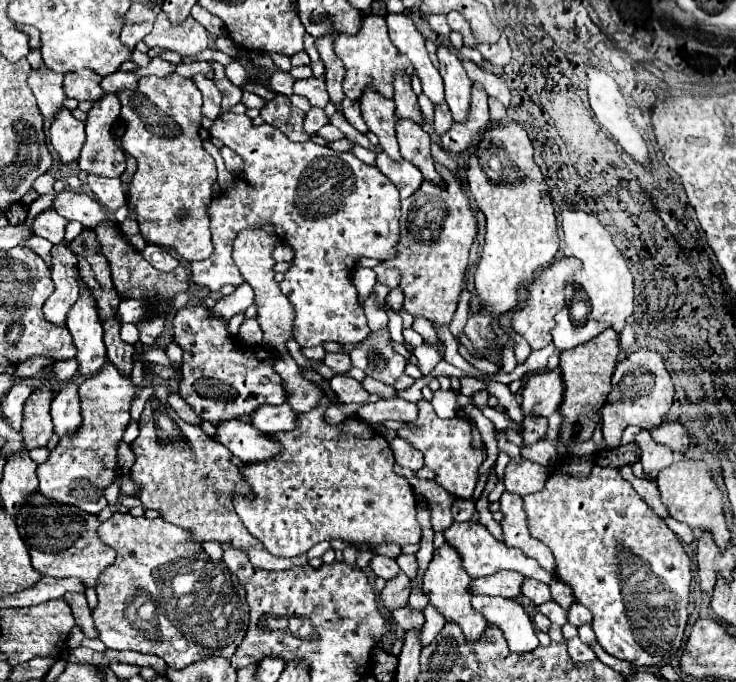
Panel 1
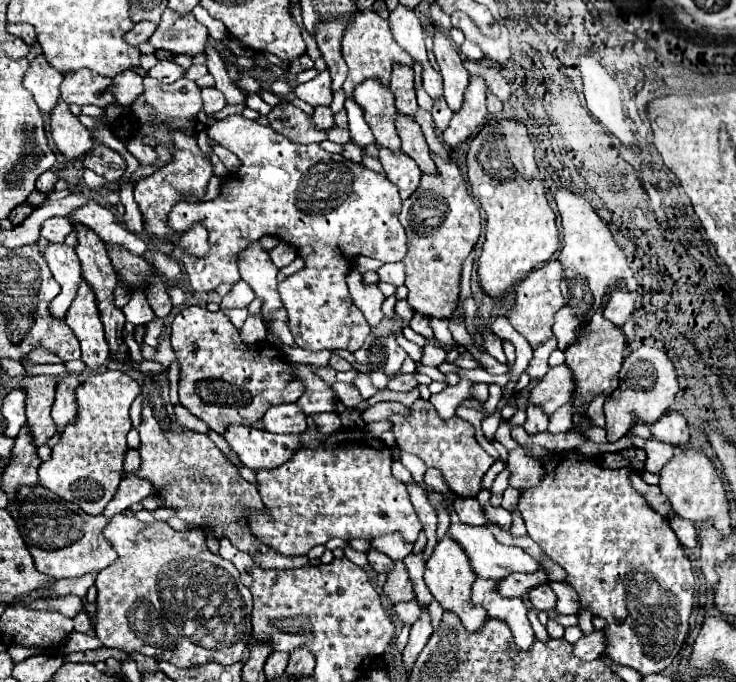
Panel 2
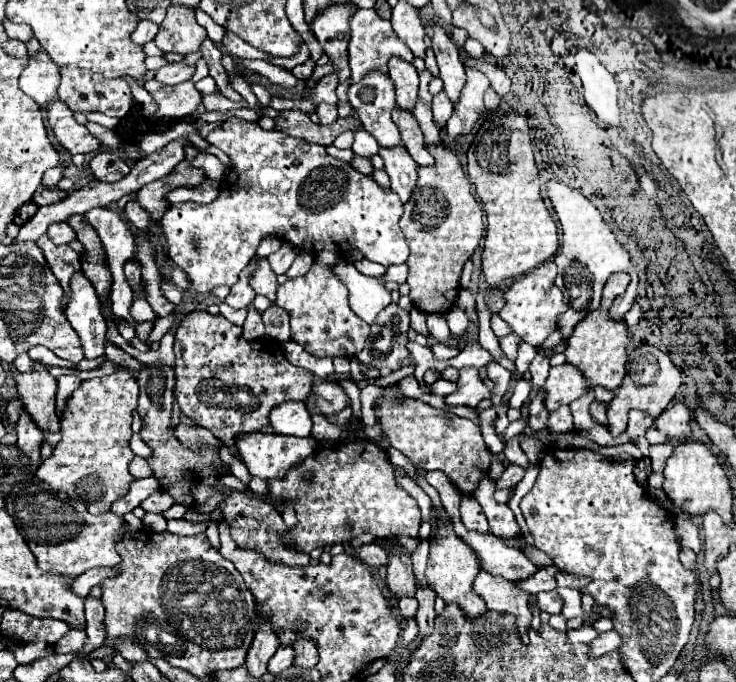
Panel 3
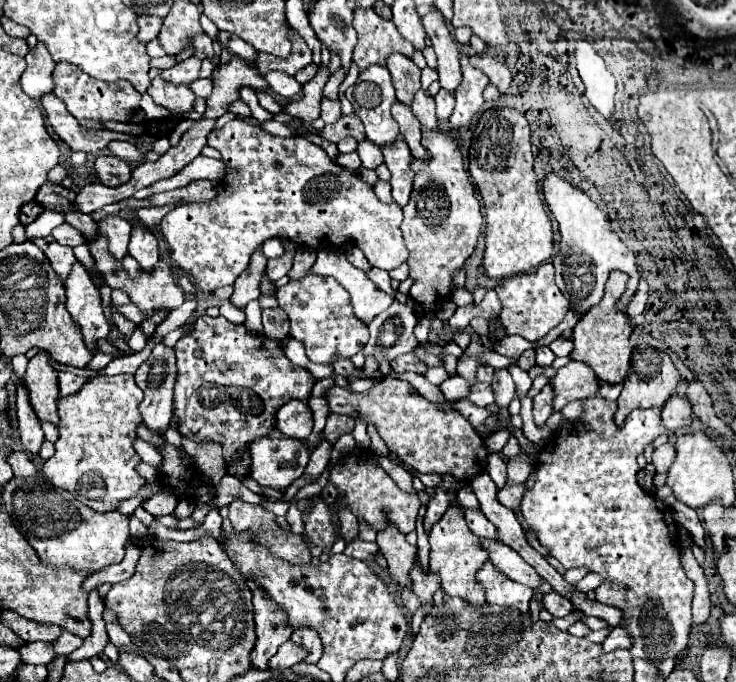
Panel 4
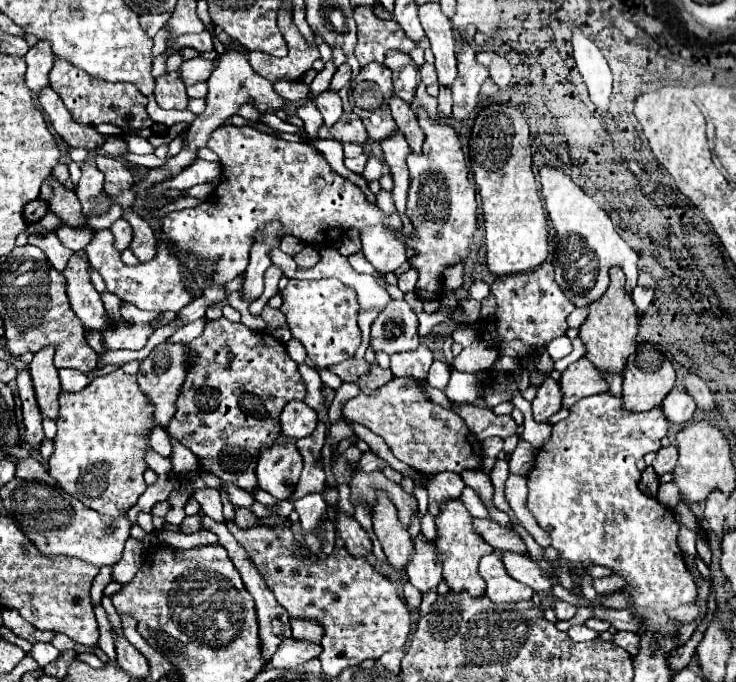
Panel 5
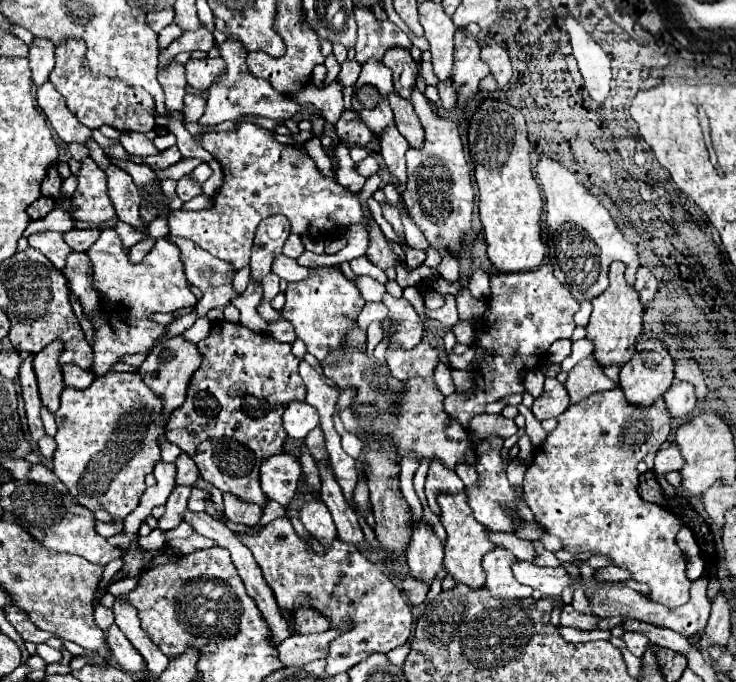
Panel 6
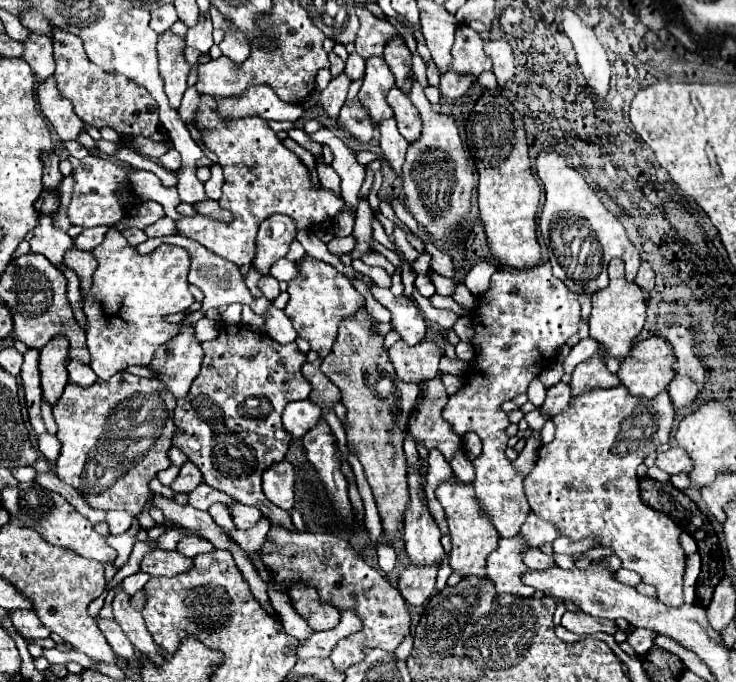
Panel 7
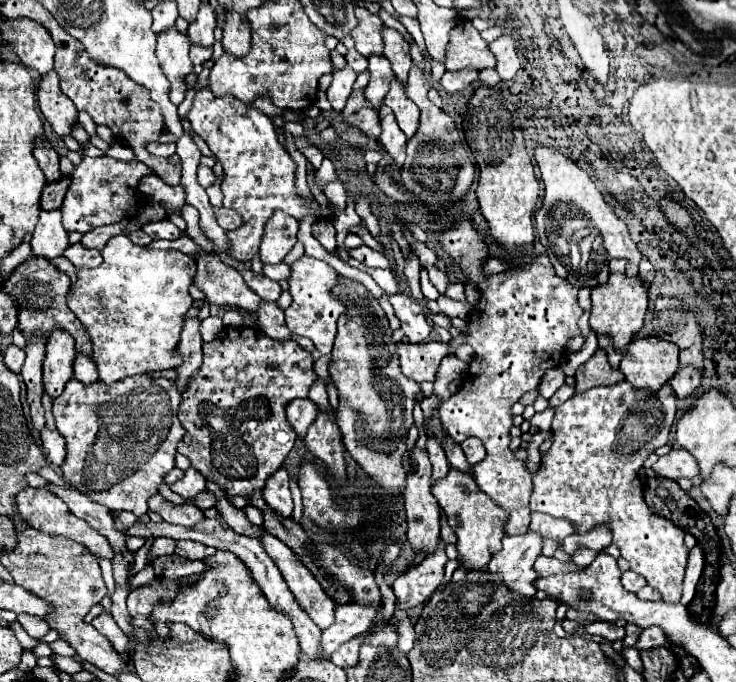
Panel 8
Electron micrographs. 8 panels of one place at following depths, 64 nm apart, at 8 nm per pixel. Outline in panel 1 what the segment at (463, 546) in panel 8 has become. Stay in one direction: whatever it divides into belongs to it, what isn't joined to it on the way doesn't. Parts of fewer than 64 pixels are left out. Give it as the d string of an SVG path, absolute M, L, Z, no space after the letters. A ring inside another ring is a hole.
M444 542L444 544L434 552L434 556L432 556L432 560L430 560L430 564L428 564L426 572L424 572L422 588L424 588L424 592L430 596L430 602L440 610L440 614L442 614L446 620L456 620L456 624L460 624L460 628L462 628L462 632L464 632L464 636L466 636L468 640L478 640L480 634L484 632L484 628L488 626L488 622L484 622L482 612L478 612L478 610L474 610L474 608L470 606L470 598L472 598L472 594L470 594L470 584L472 584L472 578L470 578L470 576L466 574L466 570L462 568L460 554L456 552L456 548L452 548L450 544Z

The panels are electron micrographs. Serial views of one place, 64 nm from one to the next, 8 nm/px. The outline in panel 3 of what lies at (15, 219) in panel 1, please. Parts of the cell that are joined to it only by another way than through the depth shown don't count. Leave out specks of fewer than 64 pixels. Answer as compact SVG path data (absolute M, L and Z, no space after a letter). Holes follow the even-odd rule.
M28 202L28 204L24 204L22 208L20 208L20 212L16 214L16 220L14 220L14 224L26 224L34 214L36 214L36 210L38 210L38 206L34 204L34 202Z

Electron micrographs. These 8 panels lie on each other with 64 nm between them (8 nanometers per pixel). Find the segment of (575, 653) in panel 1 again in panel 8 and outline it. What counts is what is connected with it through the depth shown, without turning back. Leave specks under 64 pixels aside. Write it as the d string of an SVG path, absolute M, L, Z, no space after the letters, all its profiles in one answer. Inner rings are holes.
M654 626L654 628L644 628L640 634L640 640L636 644L638 650L648 650L648 648L656 648L656 646L664 646L668 640L668 636L664 634L662 628Z

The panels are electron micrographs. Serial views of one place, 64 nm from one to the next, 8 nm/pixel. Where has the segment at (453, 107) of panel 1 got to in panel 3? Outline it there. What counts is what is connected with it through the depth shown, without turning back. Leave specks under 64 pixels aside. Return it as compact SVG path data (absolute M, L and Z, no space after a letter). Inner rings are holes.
M436 20L430 22L430 28L432 28L432 50L438 60L444 92L452 102L456 102L460 96L460 88L464 86L466 80L458 44L448 36L448 32Z

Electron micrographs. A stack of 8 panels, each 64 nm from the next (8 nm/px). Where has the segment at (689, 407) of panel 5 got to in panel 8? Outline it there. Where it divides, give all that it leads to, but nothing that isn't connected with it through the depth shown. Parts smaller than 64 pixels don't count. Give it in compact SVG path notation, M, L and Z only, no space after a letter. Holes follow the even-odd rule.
M680 366L678 372L674 374L674 378L670 380L676 396L680 400L692 396L696 392L696 388L700 386L700 378L702 378L702 368L698 366Z

